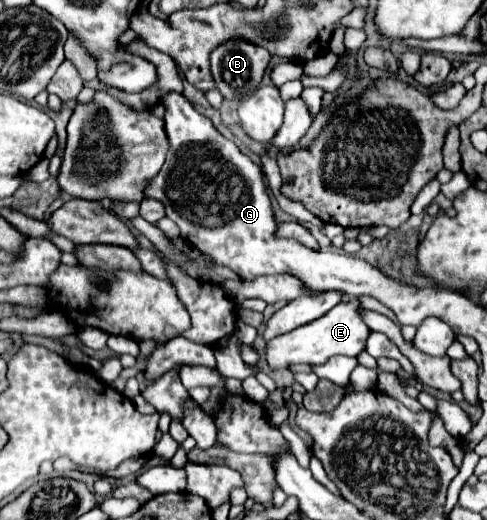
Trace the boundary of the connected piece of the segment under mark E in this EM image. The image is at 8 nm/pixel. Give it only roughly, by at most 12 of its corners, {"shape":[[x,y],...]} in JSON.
{"shape":[[358,300],[266,342],[272,370],[358,356]]}

